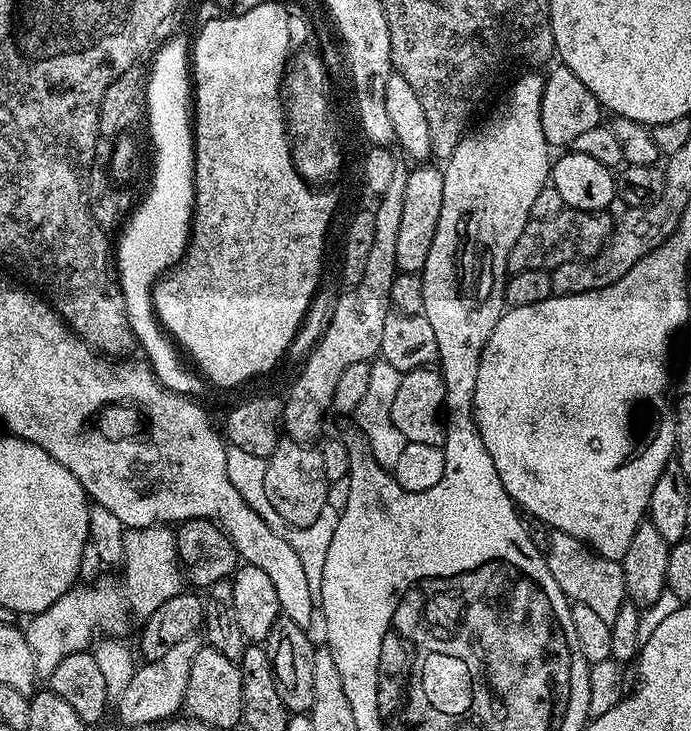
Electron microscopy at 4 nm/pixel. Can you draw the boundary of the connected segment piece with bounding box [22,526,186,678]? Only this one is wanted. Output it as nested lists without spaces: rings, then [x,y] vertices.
[[[168,526],[127,529],[120,570],[120,580],[116,576],[100,574],[91,582],[73,586],[69,592],[62,594],[62,598],[58,598],[58,602],[54,602],[54,606],[35,613],[29,619],[32,621],[23,625],[24,637],[26,642],[30,642],[30,650],[34,653],[37,677],[52,676],[62,658],[89,651],[101,634],[108,638],[123,637],[128,628],[128,616],[142,622],[150,618],[162,602],[174,598],[174,594],[186,588],[184,569],[176,549],[176,533]]]

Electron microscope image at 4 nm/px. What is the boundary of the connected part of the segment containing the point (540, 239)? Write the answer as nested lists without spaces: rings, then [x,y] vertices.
[[[573,208],[562,209],[558,214],[554,214],[554,218],[531,219],[522,234],[518,234],[518,242],[514,242],[510,250],[509,273],[531,268],[551,270],[562,266],[562,262],[589,260],[604,249],[613,227],[613,217],[608,217],[604,212],[583,212]]]

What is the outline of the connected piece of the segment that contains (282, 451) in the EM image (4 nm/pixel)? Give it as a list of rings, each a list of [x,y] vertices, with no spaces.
[[[287,438],[279,440],[271,454],[266,457],[264,485],[266,498],[270,498],[270,506],[274,506],[278,514],[282,514],[285,525],[294,528],[310,526],[314,518],[322,514],[322,506],[330,503],[330,481],[322,470],[320,448],[299,444]]]

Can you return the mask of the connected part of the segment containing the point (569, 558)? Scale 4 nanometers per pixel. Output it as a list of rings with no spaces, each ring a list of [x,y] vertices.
[[[553,531],[551,535],[546,547],[546,559],[550,574],[554,574],[554,582],[558,582],[572,604],[590,606],[602,622],[612,625],[614,614],[618,614],[620,607],[626,603],[626,582],[620,561],[599,556],[587,544],[565,532]]]

